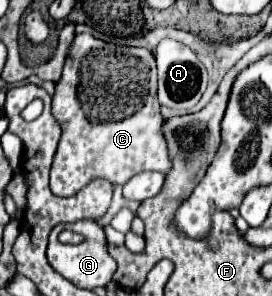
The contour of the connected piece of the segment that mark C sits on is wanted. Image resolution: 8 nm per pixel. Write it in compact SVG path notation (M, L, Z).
M86 33L86 41L78 41L78 47L70 47L68 51L62 79L56 83L56 93L52 97L52 113L62 125L62 139L50 169L50 189L54 195L70 197L94 177L124 185L136 173L166 173L170 167L166 141L160 133L162 115L156 99L156 61L148 49L118 47Z

